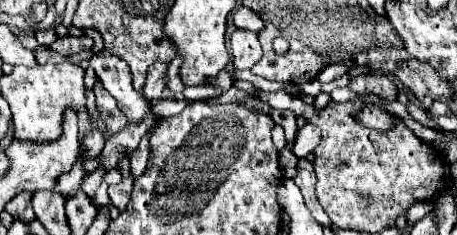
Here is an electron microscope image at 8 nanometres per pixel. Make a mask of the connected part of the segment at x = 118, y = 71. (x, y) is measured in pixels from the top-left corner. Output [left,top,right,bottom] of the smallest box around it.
[91,50,151,124]

